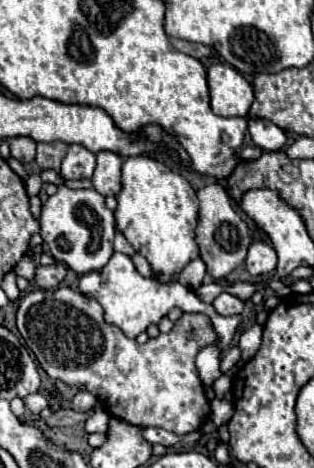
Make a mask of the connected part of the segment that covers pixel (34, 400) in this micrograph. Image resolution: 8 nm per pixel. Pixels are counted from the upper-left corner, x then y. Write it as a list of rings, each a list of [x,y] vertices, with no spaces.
[[[41,392],[29,394],[23,402],[25,402],[25,406],[27,406],[33,414],[39,414],[43,408],[47,408],[47,406],[49,406],[49,398],[47,398],[45,394],[41,394]]]

